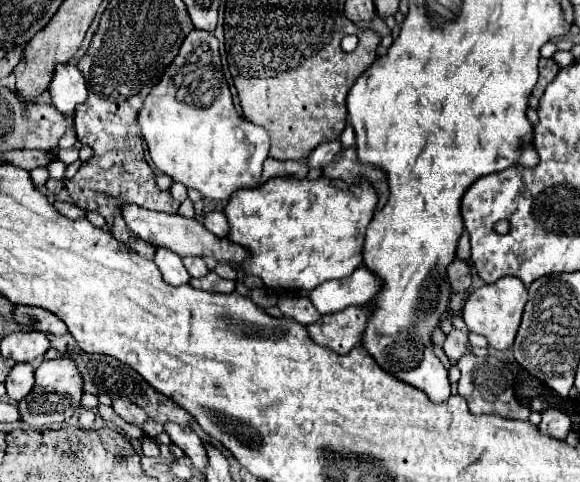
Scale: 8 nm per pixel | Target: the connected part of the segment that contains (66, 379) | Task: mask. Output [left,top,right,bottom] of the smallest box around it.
[18,357,82,429]

